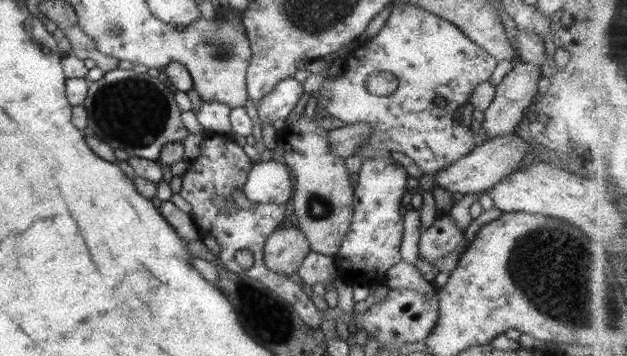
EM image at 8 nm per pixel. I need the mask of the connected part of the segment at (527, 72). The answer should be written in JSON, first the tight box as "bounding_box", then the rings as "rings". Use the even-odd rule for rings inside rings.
{"bounding_box":[480,62,541,141],"rings":[[[523,62],[514,66],[502,81],[496,85],[495,97],[491,105],[484,111],[484,118],[480,123],[483,131],[485,131],[485,137],[482,141],[515,132],[515,127],[519,125],[523,115],[527,112],[527,107],[534,101],[533,97],[539,96],[537,83],[540,76],[541,69],[539,67],[532,63]]]}

